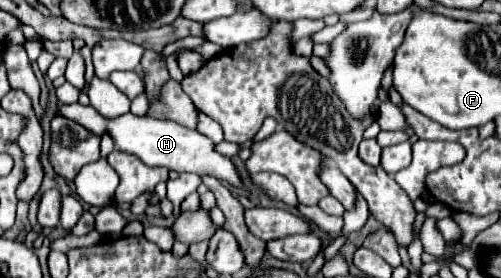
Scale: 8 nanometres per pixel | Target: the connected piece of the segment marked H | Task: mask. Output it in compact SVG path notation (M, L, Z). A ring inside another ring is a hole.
M59 104L55 114L63 114L65 118L73 118L75 122L81 122L87 130L93 130L93 134L109 134L115 140L115 148L121 152L129 152L137 158L141 158L149 166L165 166L175 172L195 172L195 174L213 174L219 180L227 180L233 186L239 186L241 180L235 172L235 166L227 156L221 156L213 150L213 142L199 134L197 130L189 130L173 120L161 120L161 118L139 118L131 112L121 114L117 118L105 118L101 116L93 106L81 106L75 104Z

